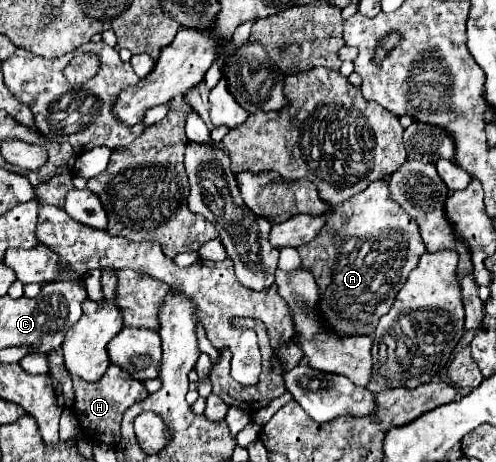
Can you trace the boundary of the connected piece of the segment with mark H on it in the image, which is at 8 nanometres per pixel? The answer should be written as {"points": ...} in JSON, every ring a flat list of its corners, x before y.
{"points":[[111,365,105,371,105,375,97,381,97,385,95,383,87,383,87,381,75,377,73,379,73,389,75,389,73,413,75,413,77,421,79,421,79,427,83,429,85,437,89,437,95,443,105,443,105,445,115,445,119,441,119,427,121,427,123,413,133,403,143,401,147,397,147,391,145,391,143,383,137,381,137,379,133,379,129,373,125,373,117,365]]}

